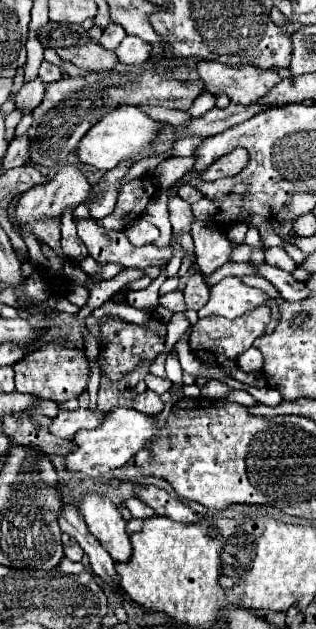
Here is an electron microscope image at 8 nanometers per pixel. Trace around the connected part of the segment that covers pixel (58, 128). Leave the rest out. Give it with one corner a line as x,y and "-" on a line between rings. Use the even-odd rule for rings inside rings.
189,58
187,66
191,68
191,82
181,84
173,82
167,74
169,62
163,60
161,66
153,66
151,62
143,62
139,66
115,68
109,72
97,72
77,78
59,80
47,84
43,102
33,110
33,124
27,132
29,136
29,164
41,166
41,170
53,170
67,162
71,152
77,148
83,134
103,118
103,114
115,110
121,104
151,104
187,110
193,100
205,90
205,84
197,76
197,58

